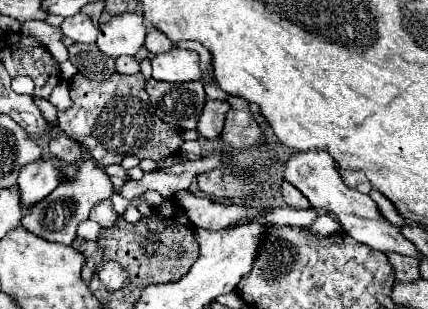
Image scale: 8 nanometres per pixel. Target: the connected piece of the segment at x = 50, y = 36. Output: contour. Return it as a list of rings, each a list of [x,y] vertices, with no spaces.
[[[27,21],[27,23],[23,23],[21,33],[35,35],[35,39],[39,39],[41,43],[45,43],[45,47],[49,47],[49,51],[57,57],[59,63],[69,59],[69,51],[61,41],[63,39],[61,27],[53,27],[47,21]]]

